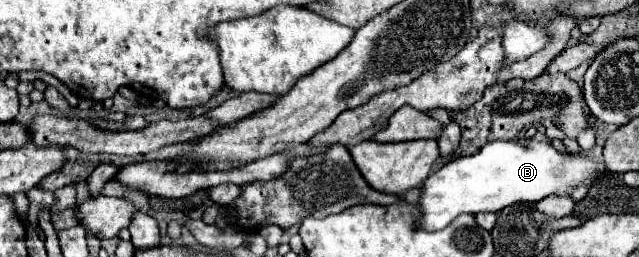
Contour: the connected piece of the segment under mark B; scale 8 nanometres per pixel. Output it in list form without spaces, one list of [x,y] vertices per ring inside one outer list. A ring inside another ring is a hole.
[[[535,138],[528,139],[526,144],[494,140],[480,152],[452,160],[426,178],[416,204],[418,224],[424,230],[436,232],[446,228],[460,214],[500,212],[504,206],[516,202],[538,202],[550,194],[572,192],[572,188],[580,186],[594,170],[594,160],[568,152],[560,154],[550,144]]]

